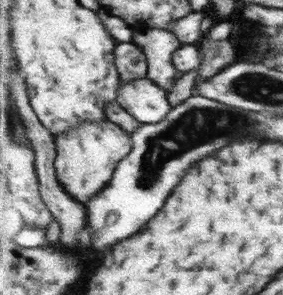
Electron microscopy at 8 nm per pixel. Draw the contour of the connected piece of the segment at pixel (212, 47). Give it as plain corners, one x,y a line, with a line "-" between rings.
209,40
203,46
202,54
205,54
205,64
199,71
198,84
195,90
195,95
201,95
199,86
209,82
213,76
221,74
223,70
229,68
231,64
237,62
237,48
231,40

